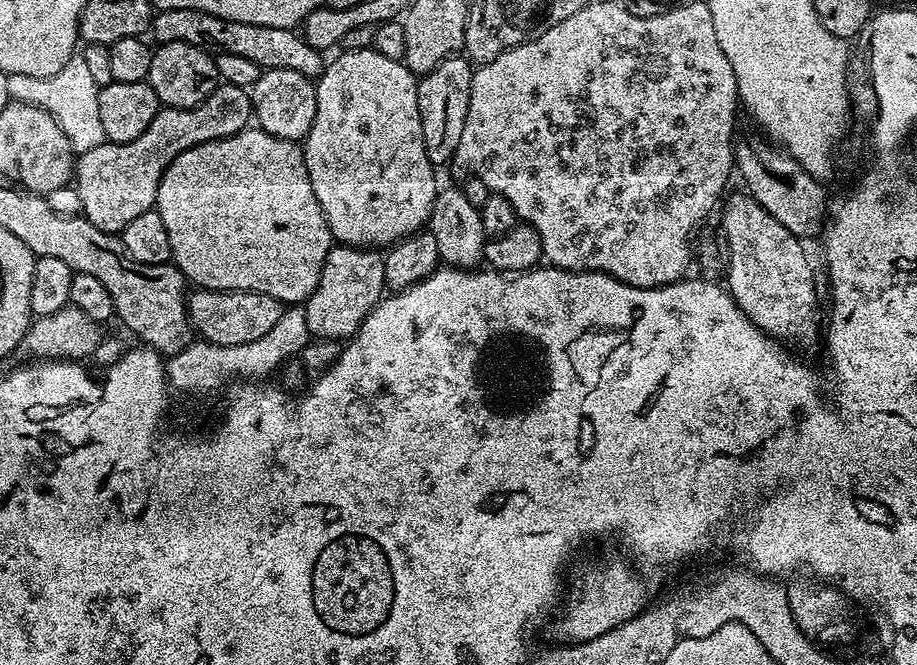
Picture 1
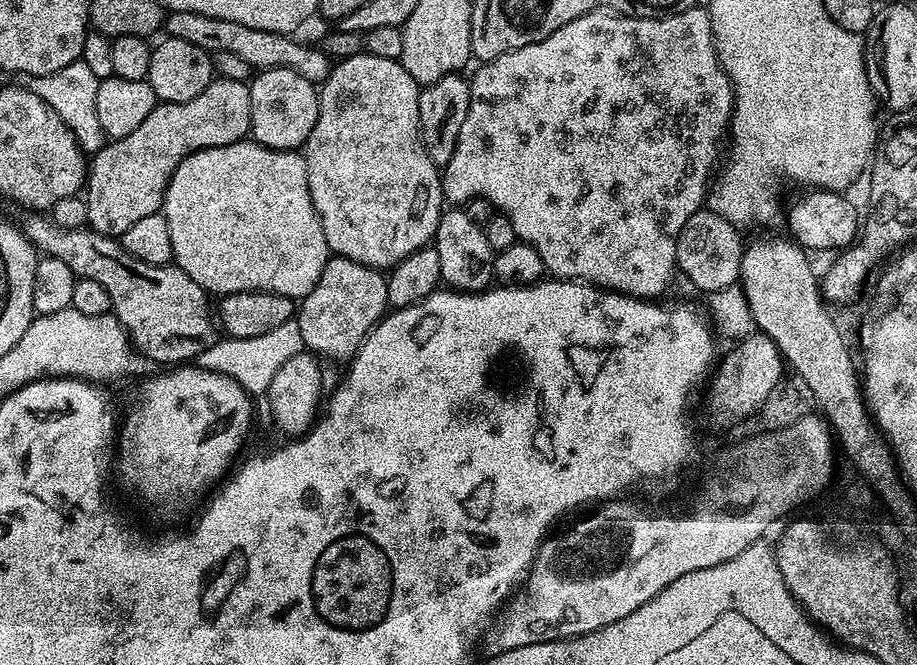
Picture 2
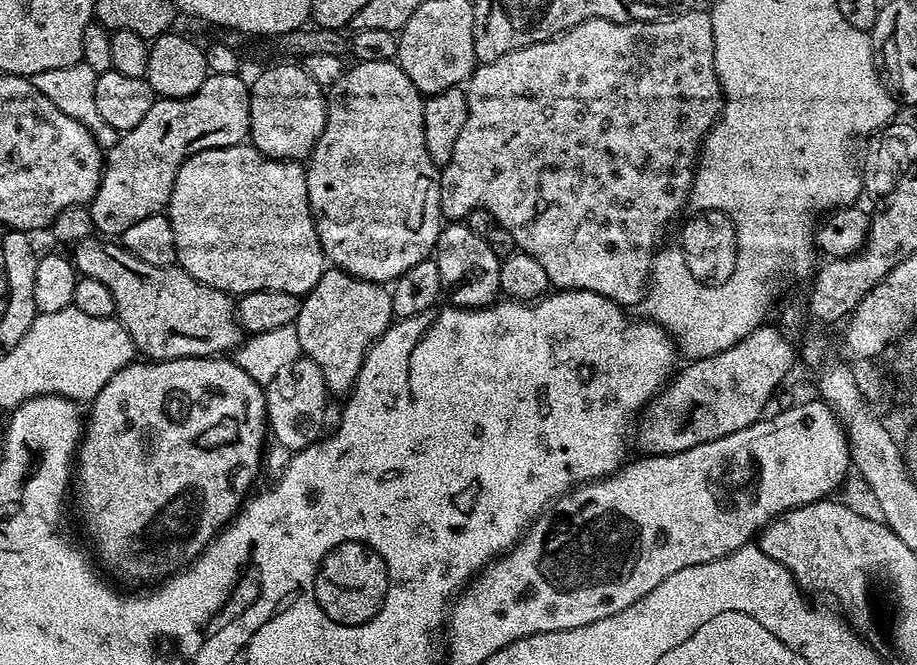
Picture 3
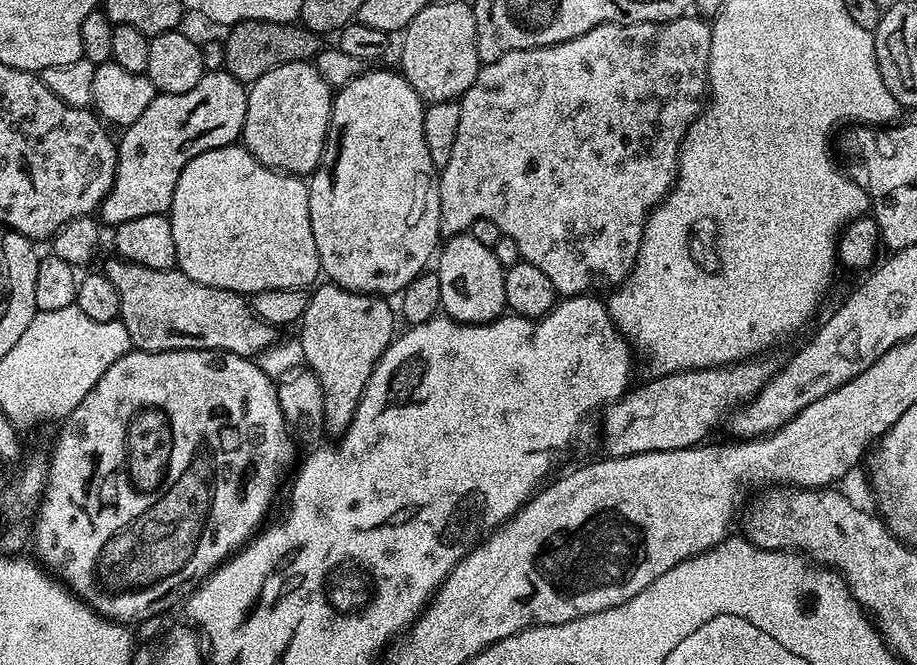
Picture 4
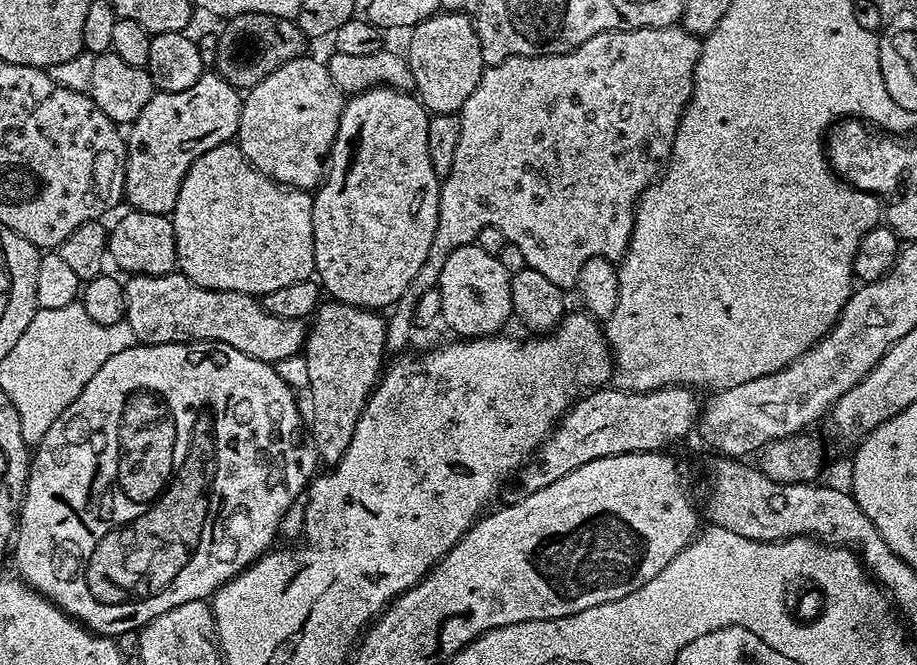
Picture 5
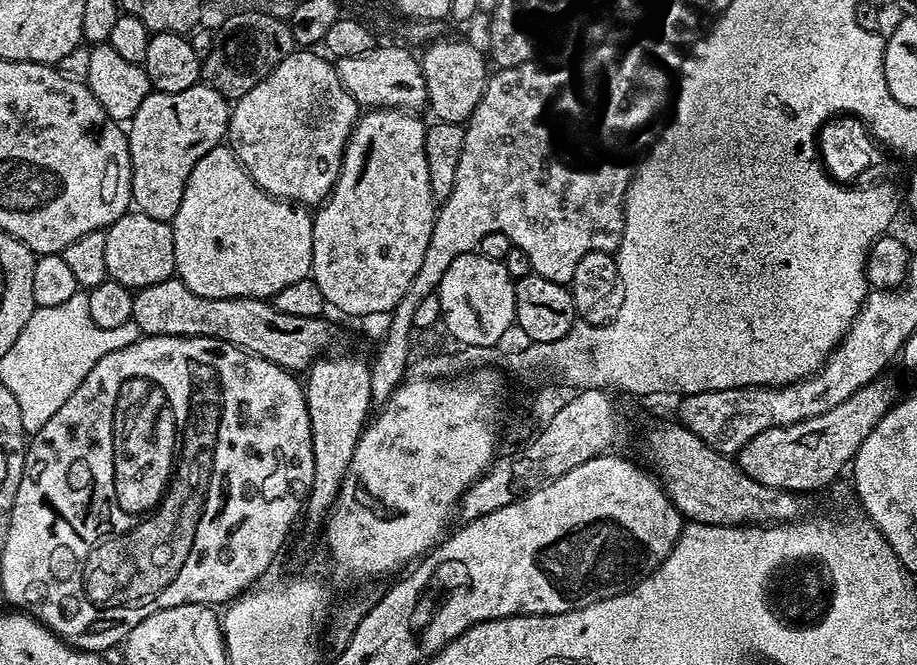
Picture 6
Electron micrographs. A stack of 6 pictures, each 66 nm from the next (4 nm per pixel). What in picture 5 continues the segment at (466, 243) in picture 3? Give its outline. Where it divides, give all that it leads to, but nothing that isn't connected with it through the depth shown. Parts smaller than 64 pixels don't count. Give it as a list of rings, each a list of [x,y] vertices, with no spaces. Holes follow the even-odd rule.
[[[473,242],[466,246],[458,246],[450,258],[446,258],[446,266],[442,266],[440,283],[438,285],[442,294],[442,310],[440,311],[443,323],[448,323],[460,338],[475,338],[477,336],[495,336],[501,331],[500,328],[512,316],[512,299],[510,298],[511,275],[502,266],[499,256],[486,254]]]

